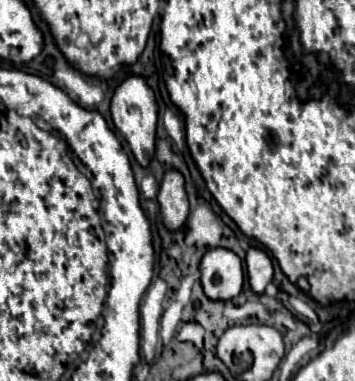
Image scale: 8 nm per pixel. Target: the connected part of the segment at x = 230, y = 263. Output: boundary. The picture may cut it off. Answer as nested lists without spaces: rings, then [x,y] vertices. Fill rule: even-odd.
[[[211,249],[201,259],[201,285],[215,301],[229,301],[243,289],[243,265],[231,249]]]

